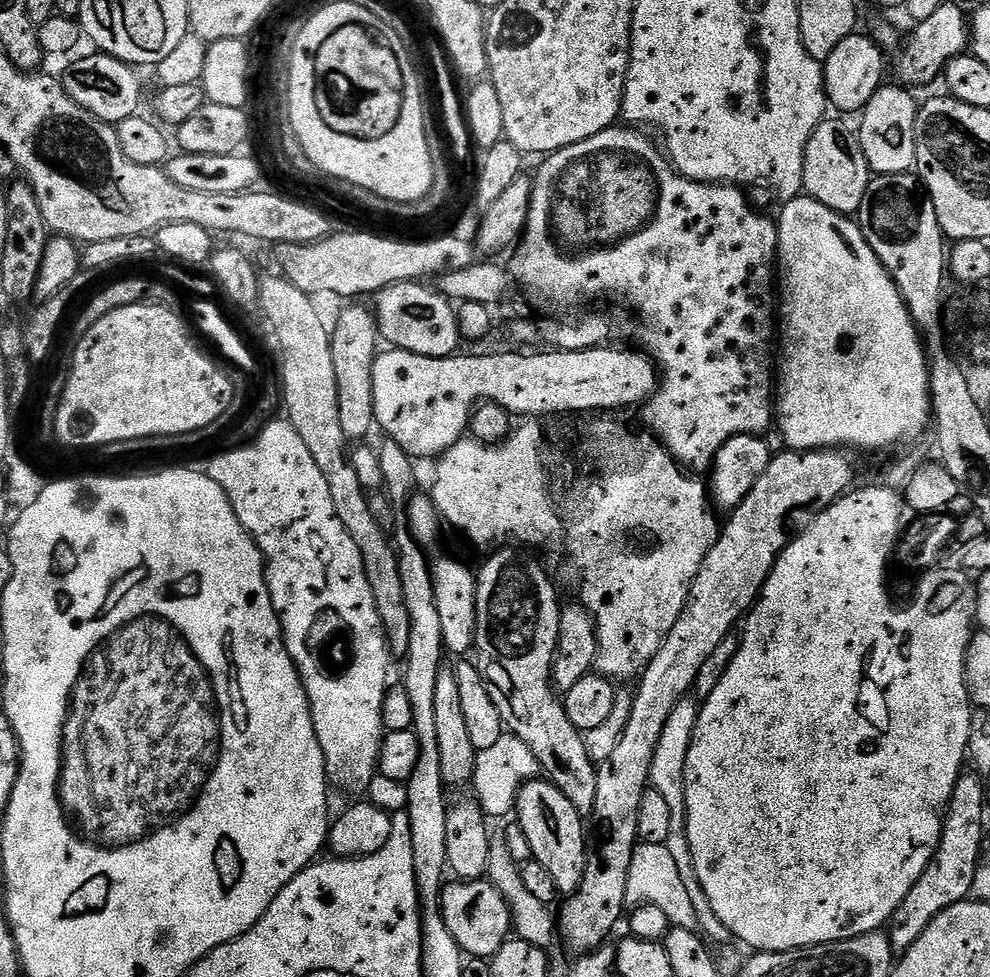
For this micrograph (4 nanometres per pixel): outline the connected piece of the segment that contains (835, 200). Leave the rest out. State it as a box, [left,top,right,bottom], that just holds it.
[802,118,874,217]

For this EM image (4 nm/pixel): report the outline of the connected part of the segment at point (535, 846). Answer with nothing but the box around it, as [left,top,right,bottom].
[514,778,588,898]

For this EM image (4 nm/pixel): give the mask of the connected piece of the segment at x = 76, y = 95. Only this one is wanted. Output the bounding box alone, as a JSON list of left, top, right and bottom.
[62,55,141,126]

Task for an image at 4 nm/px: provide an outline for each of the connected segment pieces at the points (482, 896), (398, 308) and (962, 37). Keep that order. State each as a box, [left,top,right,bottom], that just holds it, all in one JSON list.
[[440,879,512,958],[375,282,462,358],[896,2,970,90]]

